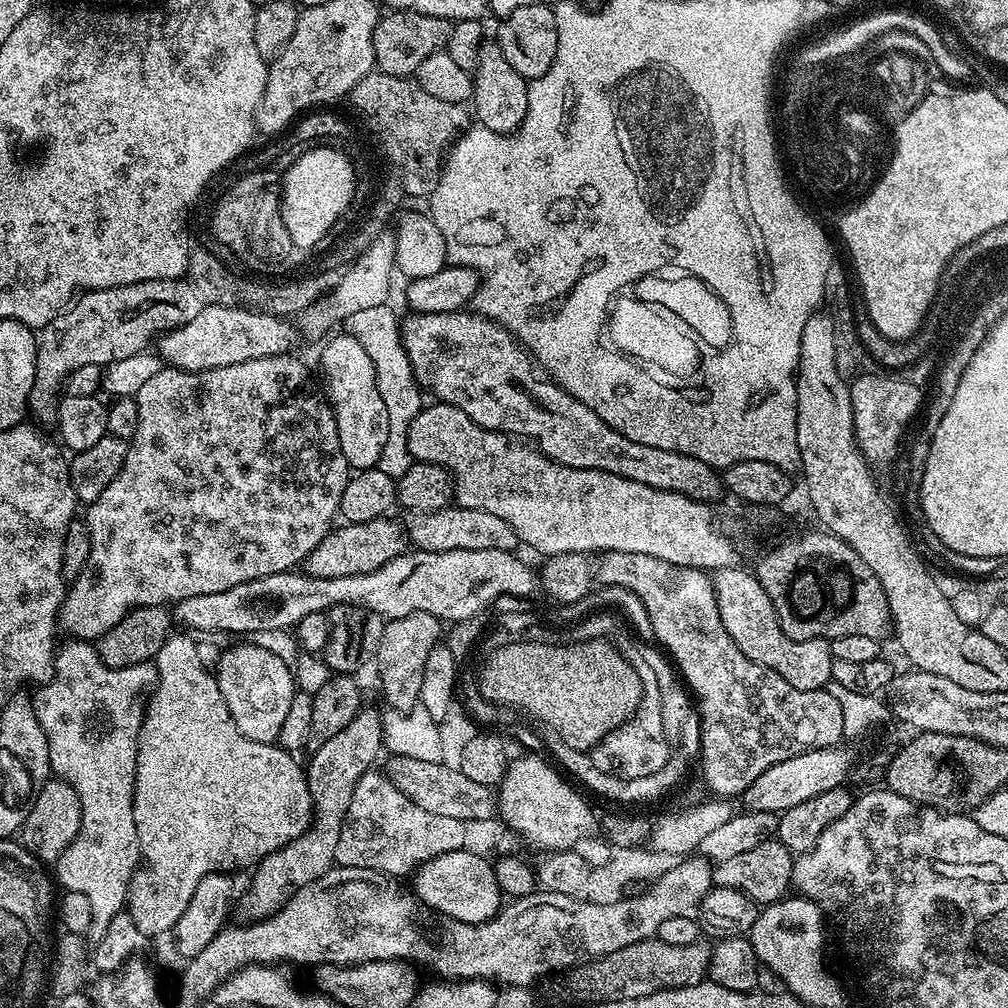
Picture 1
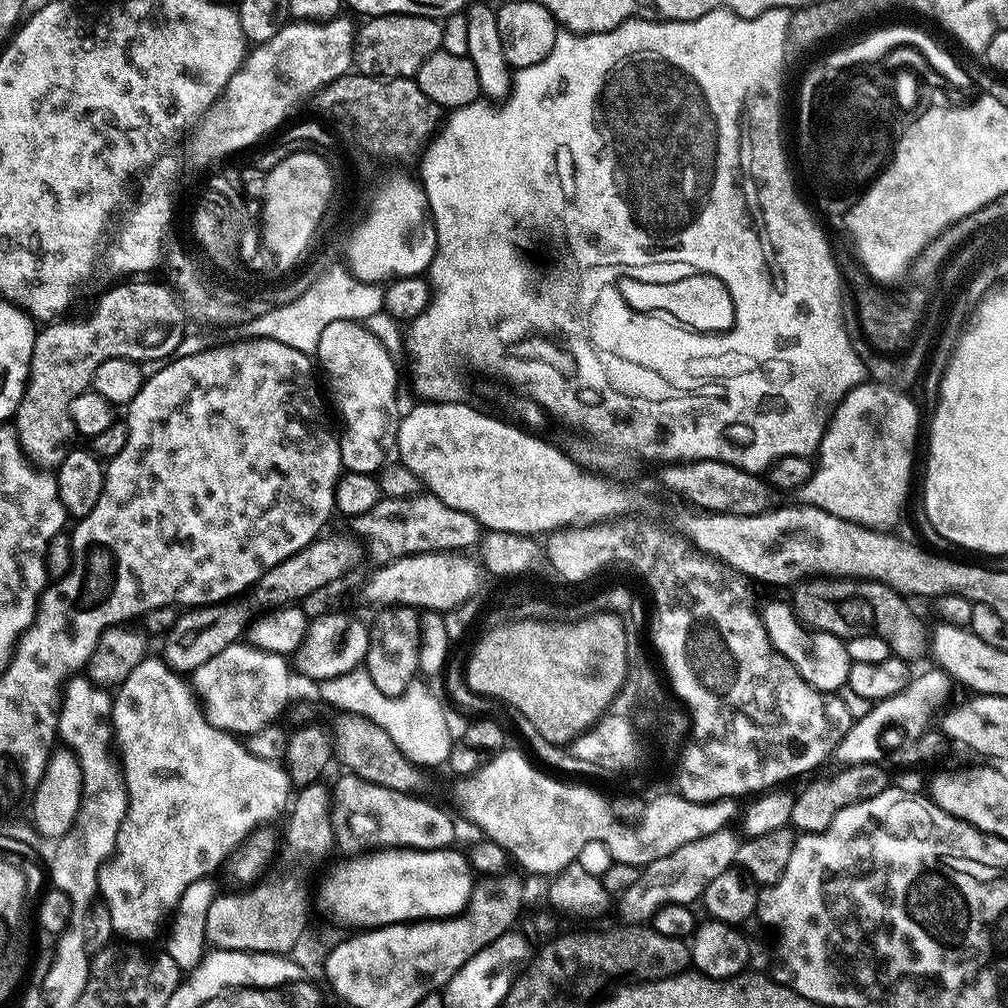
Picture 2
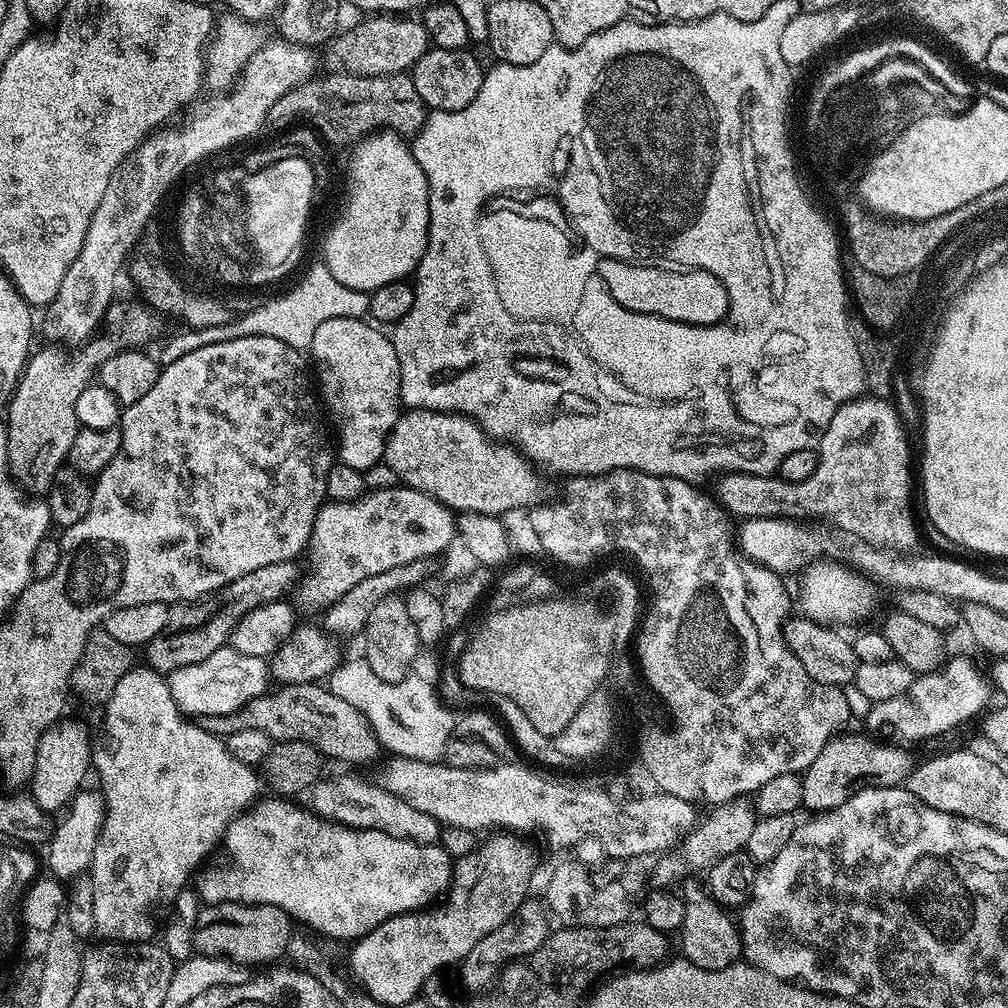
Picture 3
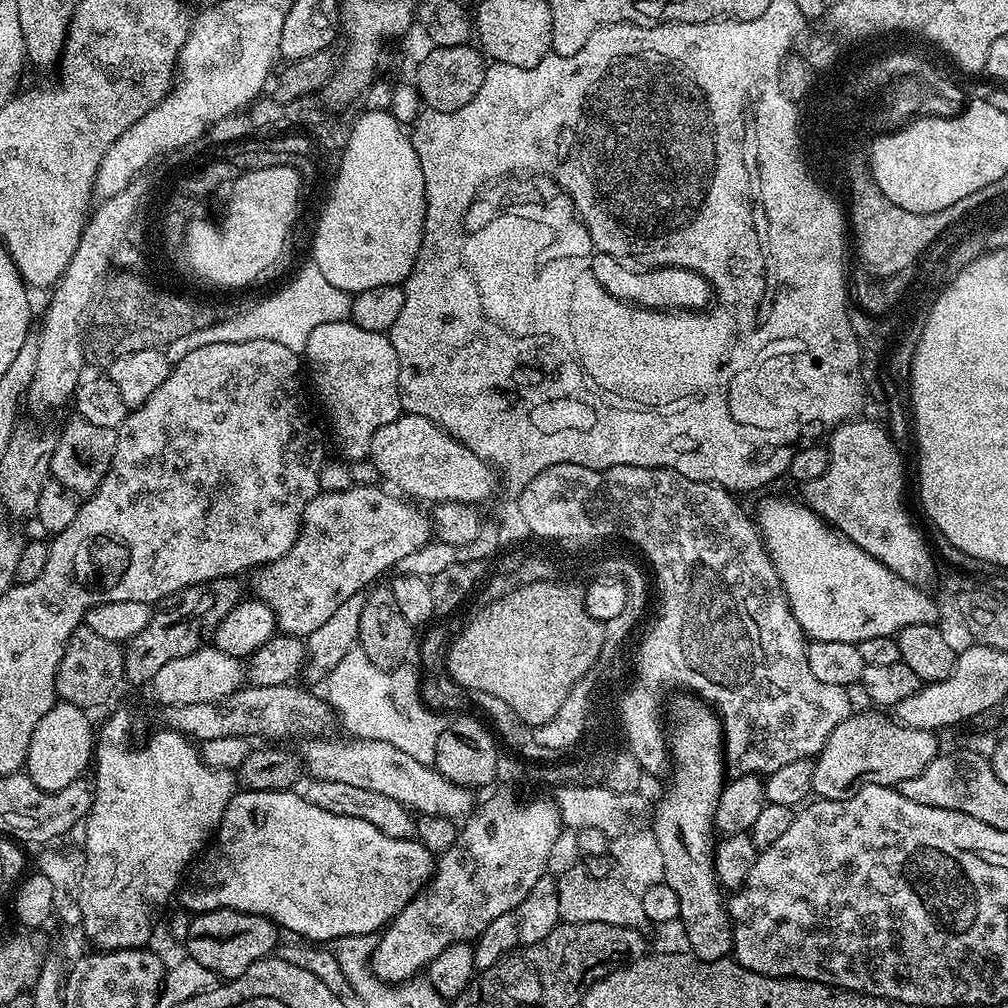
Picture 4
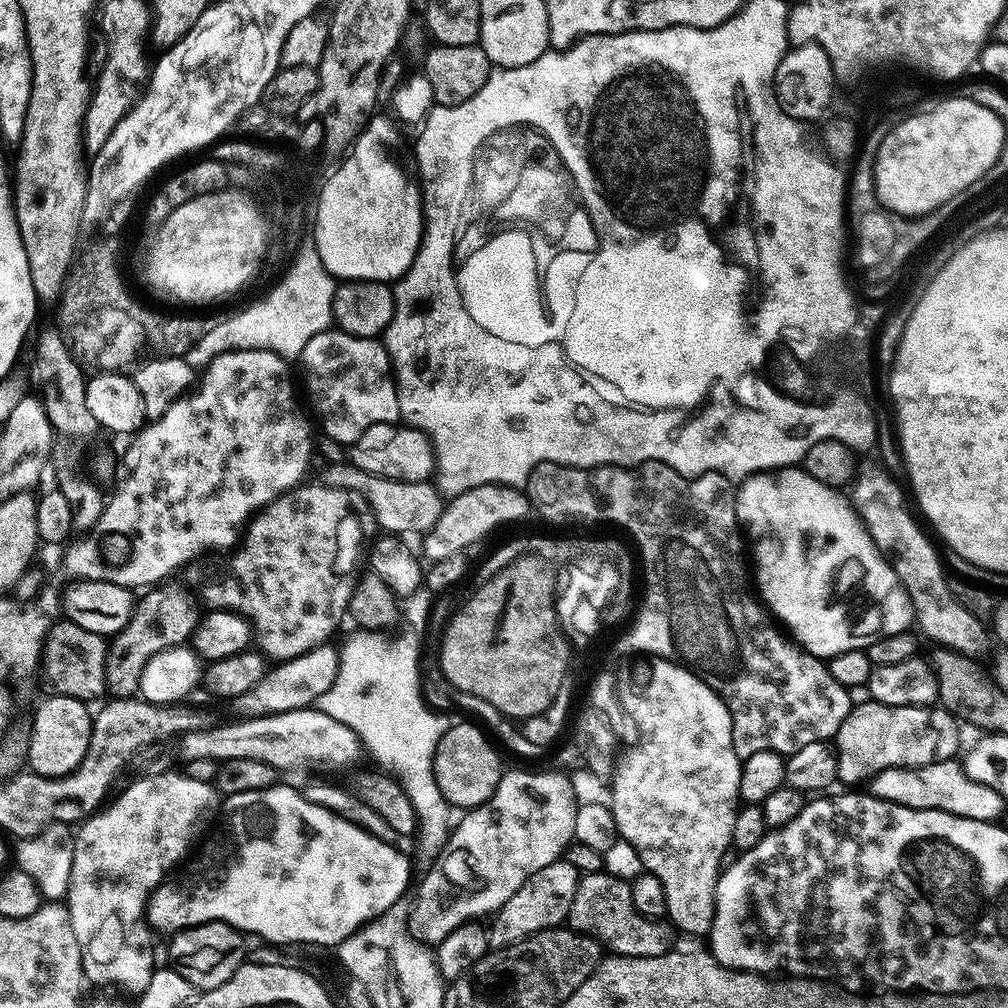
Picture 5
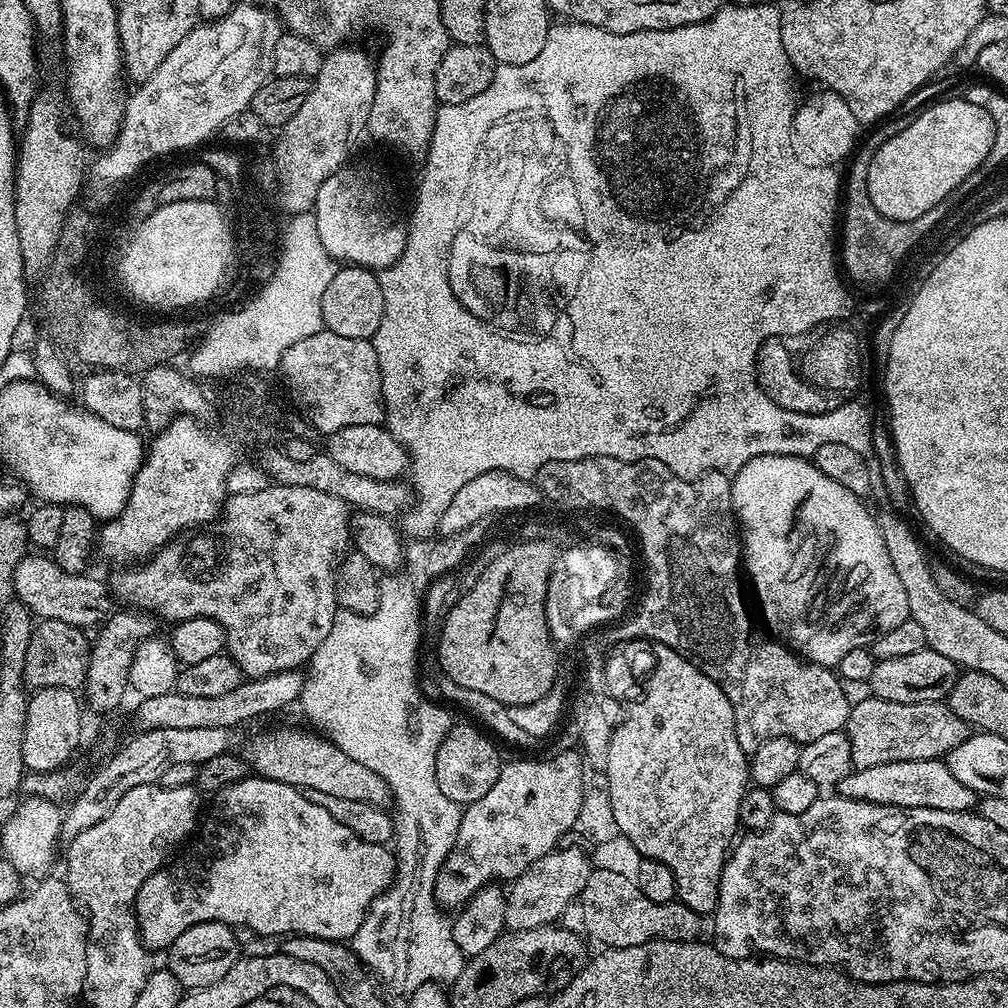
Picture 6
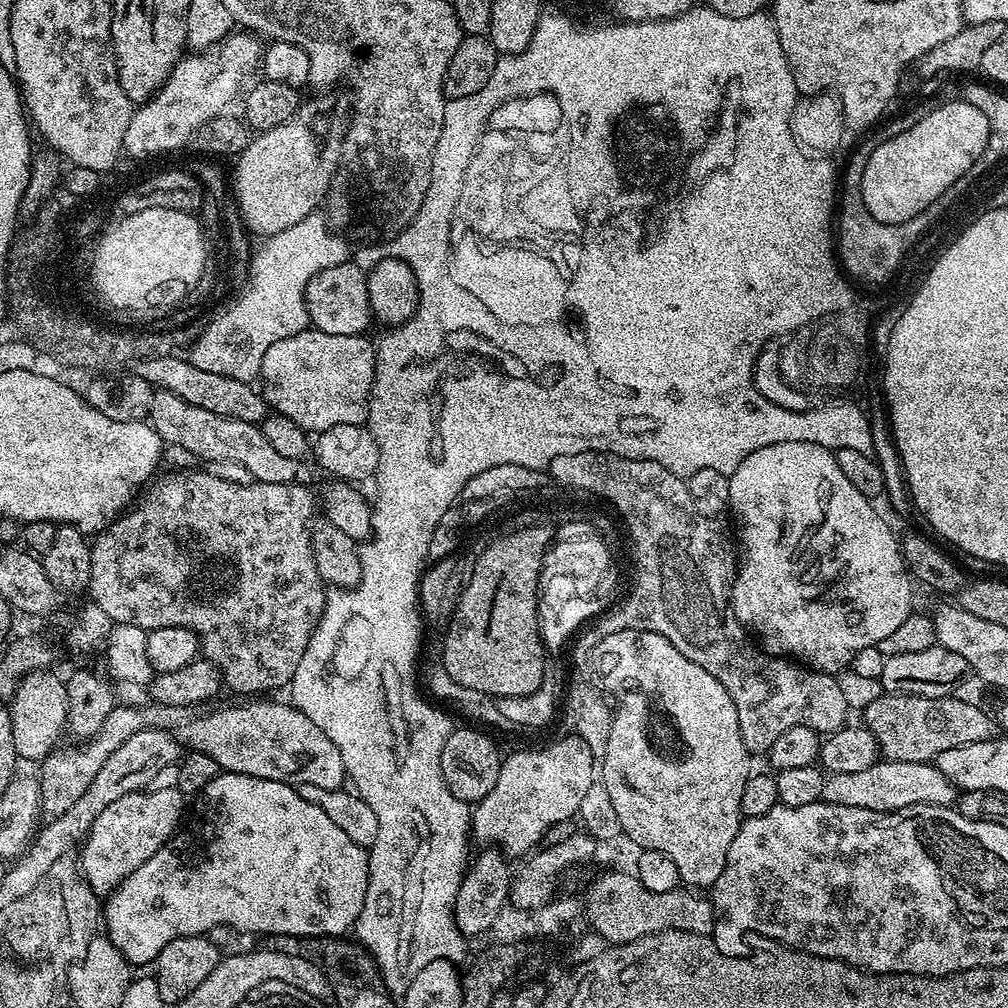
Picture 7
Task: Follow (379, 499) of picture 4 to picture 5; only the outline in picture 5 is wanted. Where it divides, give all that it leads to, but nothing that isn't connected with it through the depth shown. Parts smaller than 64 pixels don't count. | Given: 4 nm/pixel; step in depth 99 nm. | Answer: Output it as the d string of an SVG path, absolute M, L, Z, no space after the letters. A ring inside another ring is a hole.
M309 482L301 483L288 492L282 493L274 502L257 512L247 525L239 546L227 557L227 559L229 558L228 564L220 564L217 568L210 569L208 577L201 582L200 588L198 587L199 599L203 601L209 609L231 610L237 612L240 616L245 616L245 618L248 619L249 624L252 625L252 635L254 637L255 647L274 662L289 660L298 654L308 652L315 644L321 644L324 641L327 641L329 637L331 637L328 635L339 626L340 619L345 619L348 611L348 603L354 594L354 586L362 575L360 555L362 555L363 552L365 555L366 552L366 544L364 548L364 516L366 520L366 517L369 515L367 502L358 494L354 494L350 490L331 488L330 485L323 482L317 482L317 484L308 483Z

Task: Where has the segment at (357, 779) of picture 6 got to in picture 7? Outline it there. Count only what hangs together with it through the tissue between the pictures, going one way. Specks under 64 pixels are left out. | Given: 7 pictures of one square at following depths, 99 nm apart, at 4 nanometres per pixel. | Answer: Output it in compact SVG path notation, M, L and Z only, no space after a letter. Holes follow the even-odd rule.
M256 698L251 702L240 702L233 708L222 708L218 712L208 712L205 716L185 719L179 725L179 739L189 749L210 754L224 772L237 772L243 776L253 776L263 780L273 780L293 786L318 786L319 788L338 788L346 780L342 754L334 742L304 712L291 703L279 704L276 698Z

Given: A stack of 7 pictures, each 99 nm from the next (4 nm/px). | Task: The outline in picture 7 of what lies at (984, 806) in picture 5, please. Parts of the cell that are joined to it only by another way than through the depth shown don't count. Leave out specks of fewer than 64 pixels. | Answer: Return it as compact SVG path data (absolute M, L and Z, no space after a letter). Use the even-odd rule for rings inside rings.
M885 760L854 774L832 774L822 786L820 800L838 806L858 806L875 812L912 810L921 804L951 805L958 792L933 763L916 760Z

